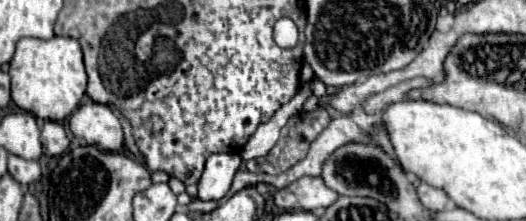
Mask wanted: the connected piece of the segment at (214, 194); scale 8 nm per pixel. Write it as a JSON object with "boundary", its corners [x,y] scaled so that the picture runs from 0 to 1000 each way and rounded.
{"boundary":[[[403,697],[392,724],[388,787],[376,824],[380,905],[422,905],[441,842],[441,814],[460,742],[452,697]]]}

